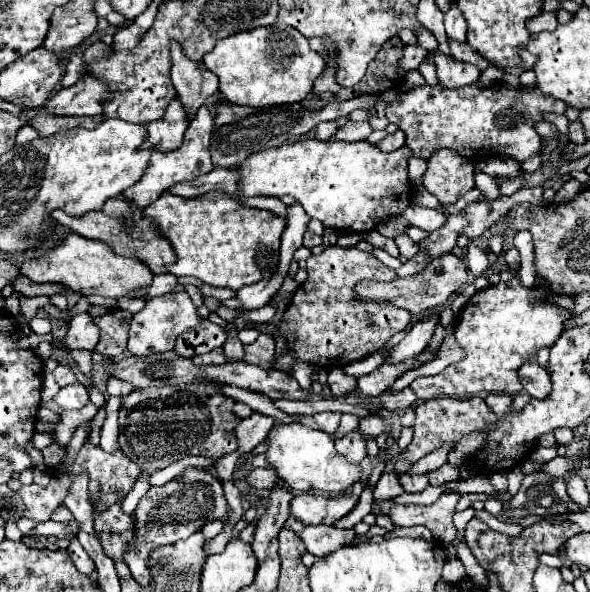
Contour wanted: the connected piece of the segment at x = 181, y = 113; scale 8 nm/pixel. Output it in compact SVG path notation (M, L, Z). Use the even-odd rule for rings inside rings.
M173 99L161 121L145 123L147 127L147 143L143 147L151 147L153 151L173 151L183 143L183 135L187 129L187 113L181 107L179 99Z

